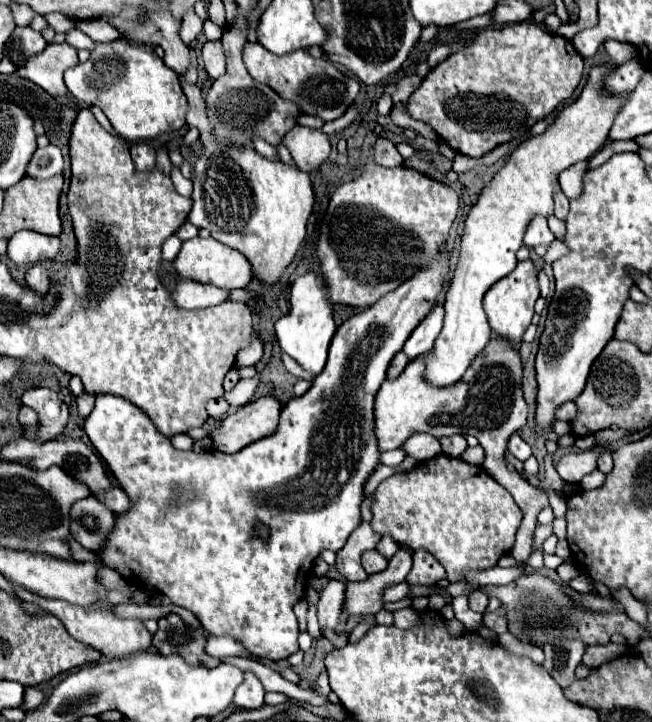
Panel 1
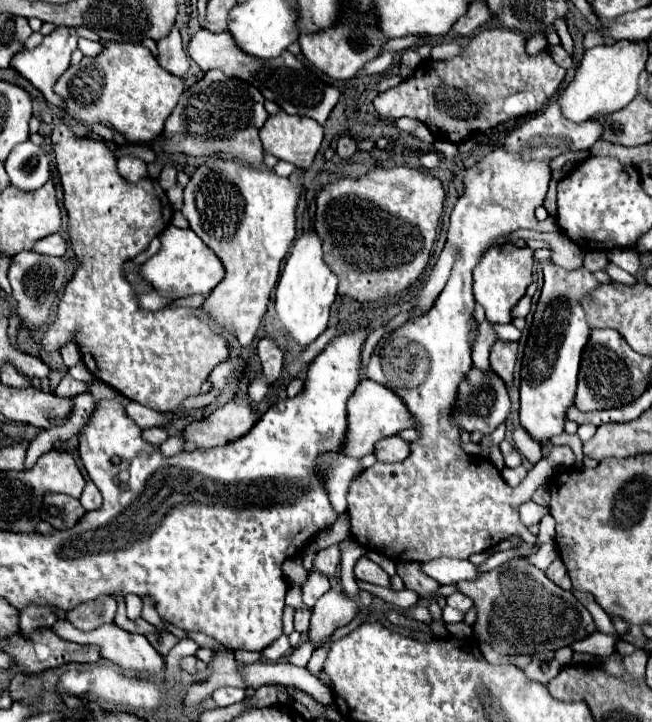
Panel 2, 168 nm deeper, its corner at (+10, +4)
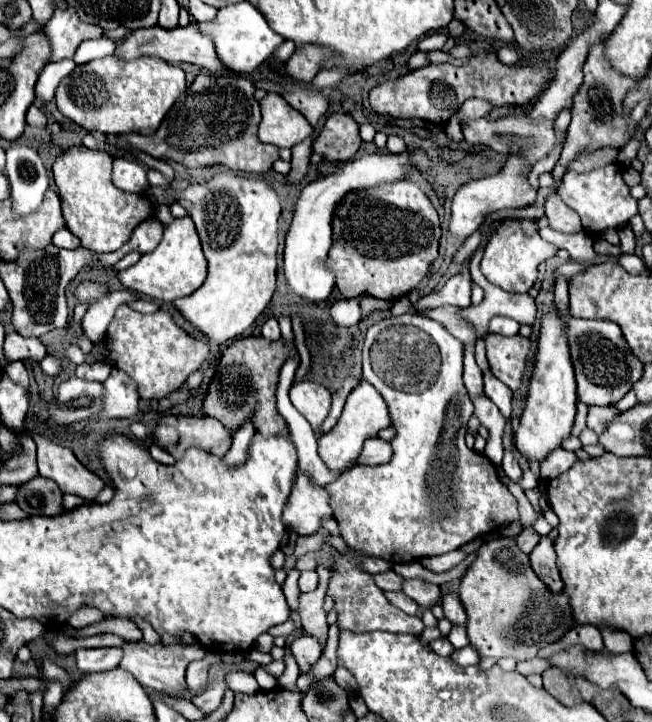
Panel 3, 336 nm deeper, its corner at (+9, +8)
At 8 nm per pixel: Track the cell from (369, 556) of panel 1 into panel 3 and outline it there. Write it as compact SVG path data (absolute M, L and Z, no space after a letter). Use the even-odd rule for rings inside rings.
M384 571L384 573L376 573L374 575L374 583L382 589L382 591L400 591L402 587L402 577L396 575L394 571Z

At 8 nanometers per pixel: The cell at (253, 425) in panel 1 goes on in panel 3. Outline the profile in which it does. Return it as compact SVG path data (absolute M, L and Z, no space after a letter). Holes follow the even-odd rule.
M170 417L180 429L180 441L174 445L174 457L180 459L186 449L202 447L214 455L226 455L232 447L232 431L214 417Z

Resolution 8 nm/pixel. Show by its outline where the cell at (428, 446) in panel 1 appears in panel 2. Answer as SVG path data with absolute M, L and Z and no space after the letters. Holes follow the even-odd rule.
M397 435L385 437L375 445L373 455L381 463L397 463L397 461L401 461L401 459L405 459L409 455L409 443L403 441L401 437L397 437Z

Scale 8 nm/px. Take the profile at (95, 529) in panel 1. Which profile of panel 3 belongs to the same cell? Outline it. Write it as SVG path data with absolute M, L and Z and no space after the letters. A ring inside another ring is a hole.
M34 477L28 483L24 483L18 489L18 501L16 501L28 515L48 515L56 517L64 511L62 507L62 491L58 483L46 477ZM30 499L36 499L32 503Z

